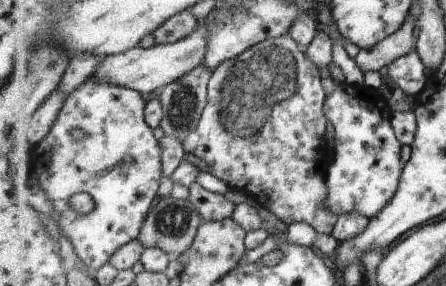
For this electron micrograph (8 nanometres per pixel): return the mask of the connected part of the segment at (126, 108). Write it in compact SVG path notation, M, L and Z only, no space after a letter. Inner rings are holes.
M96 76L90 77L82 87L75 89L70 97L68 97L67 103L64 104L63 111L60 112L56 123L45 139L40 141L36 148L25 149L20 157L21 167L18 173L29 177L34 182L34 188L48 194L48 197L54 201L54 209L56 209L56 213L59 213L59 215L68 215L68 213L62 213L62 211L68 209L68 203L66 203L66 201L68 201L72 195L82 193L83 191L92 197L94 201L92 212L94 212L96 217L92 217L91 213L86 214L84 216L84 225L82 225L82 217L78 219L78 223L74 221L74 231L76 231L76 237L78 237L78 239L70 239L74 247L74 252L78 255L79 259L83 261L84 265L92 269L99 270L103 265L111 261L111 257L114 256L123 245L139 239L139 235L143 231L144 222L148 219L148 215L157 200L156 191L158 191L158 187L160 187L160 179L162 179L163 176L163 149L161 148L161 140L158 141L158 139L156 139L151 125L146 121L145 112L148 103L144 101L142 94L143 93L129 87L118 87L118 85L112 85L112 83L108 83L108 81L100 81L100 79L96 79ZM75 131L79 131L82 134L80 139L74 139ZM90 219L100 219L100 225L96 227L94 223L90 223Z

